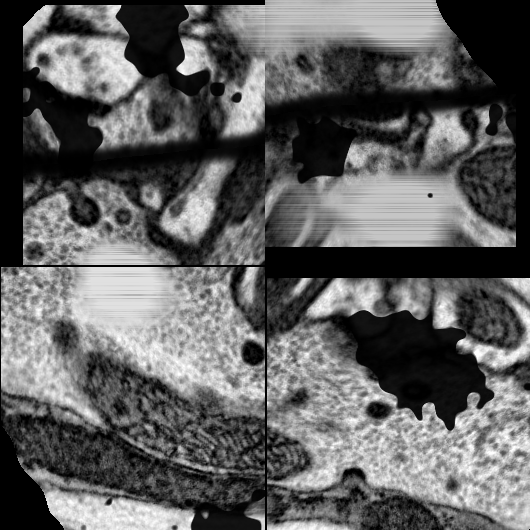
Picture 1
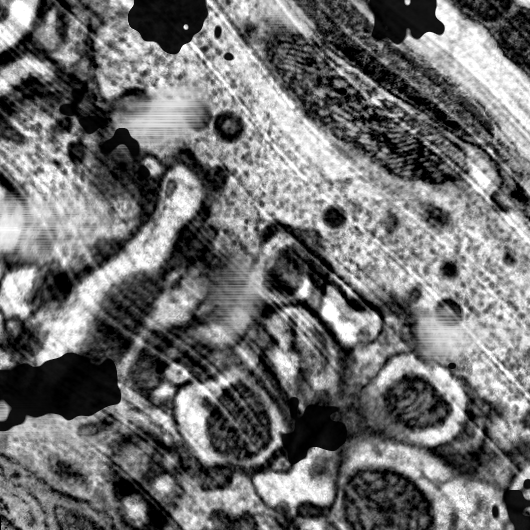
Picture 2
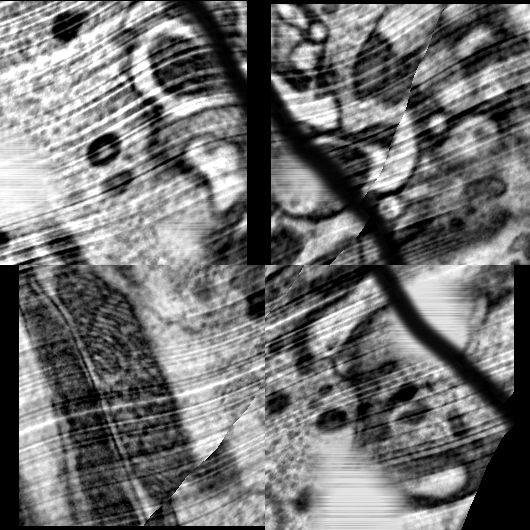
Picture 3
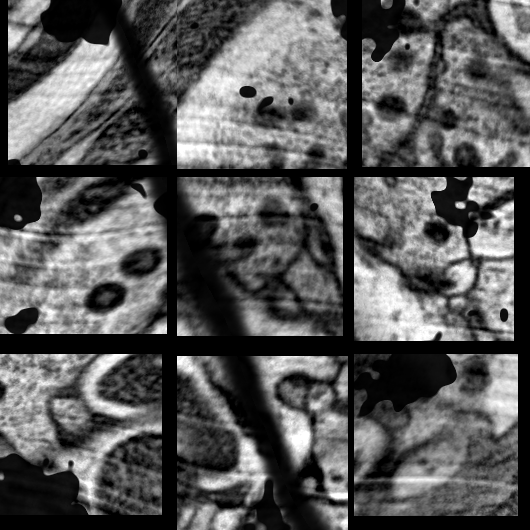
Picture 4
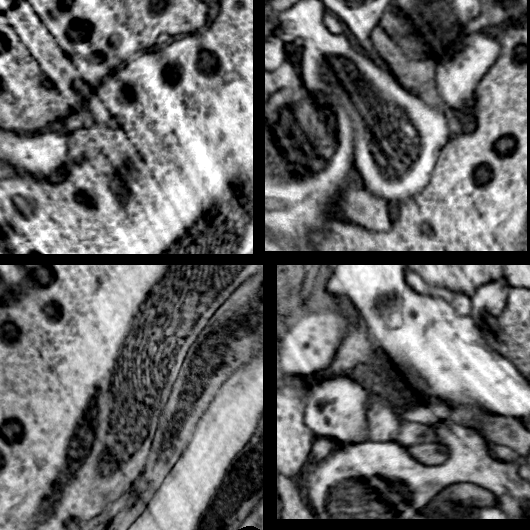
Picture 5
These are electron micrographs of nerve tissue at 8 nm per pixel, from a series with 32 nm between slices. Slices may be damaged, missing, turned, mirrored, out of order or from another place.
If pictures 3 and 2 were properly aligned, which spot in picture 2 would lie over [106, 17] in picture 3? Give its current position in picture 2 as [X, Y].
[505, 424]

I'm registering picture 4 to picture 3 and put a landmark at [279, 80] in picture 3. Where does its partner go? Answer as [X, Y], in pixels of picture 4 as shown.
[218, 487]

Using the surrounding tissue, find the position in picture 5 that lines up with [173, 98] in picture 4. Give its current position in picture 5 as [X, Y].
[157, 300]

